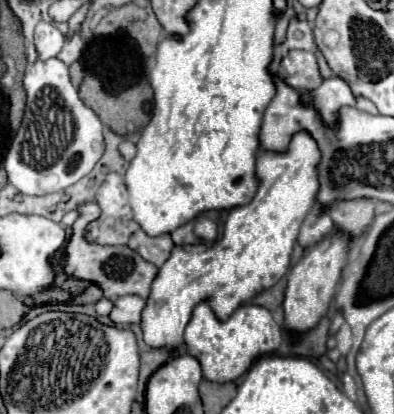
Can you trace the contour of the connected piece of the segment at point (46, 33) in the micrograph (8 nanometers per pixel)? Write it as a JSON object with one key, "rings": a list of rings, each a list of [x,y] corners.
{"rings":[[[39,22],[35,28],[35,48],[39,60],[55,58],[63,48],[63,34],[51,22]]]}

